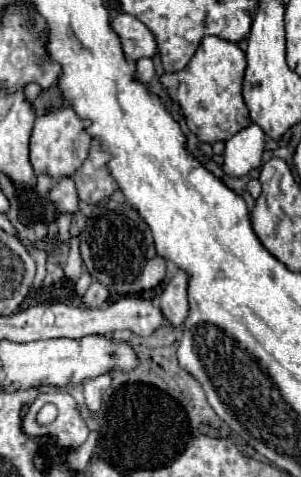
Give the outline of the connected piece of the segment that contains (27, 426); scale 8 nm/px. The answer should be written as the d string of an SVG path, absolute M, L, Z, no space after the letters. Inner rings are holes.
M58 390L58 392L52 392L52 394L40 394L30 404L30 408L24 416L22 428L28 436L34 436L34 438L36 436L54 438L58 448L64 448L64 450L74 450L74 448L82 446L88 438L88 426L86 426L82 412L80 412L76 400L64 390ZM46 402L52 402L58 408L58 418L48 426L38 426L36 424L36 412Z

